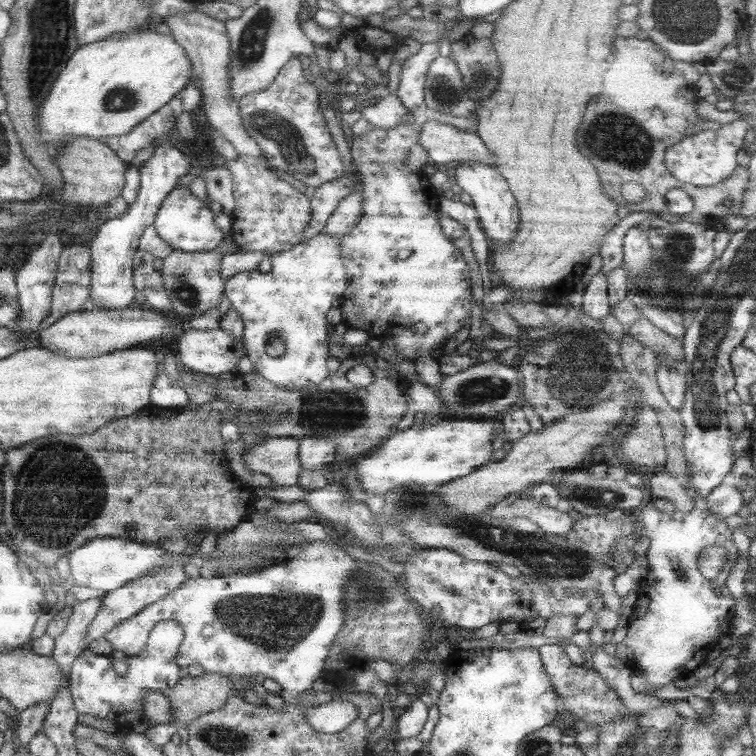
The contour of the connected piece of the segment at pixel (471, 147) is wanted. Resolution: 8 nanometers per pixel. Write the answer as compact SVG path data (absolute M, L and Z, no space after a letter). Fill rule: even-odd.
M434 119L426 121L420 129L418 144L428 153L429 162L440 168L453 160L494 166L489 162L490 150L477 133L458 130Z

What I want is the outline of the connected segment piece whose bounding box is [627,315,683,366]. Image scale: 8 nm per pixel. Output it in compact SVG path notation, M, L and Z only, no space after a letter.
M644 315L627 330L628 335L640 344L650 347L655 354L664 353L682 366L683 346L680 339L670 337L652 324Z

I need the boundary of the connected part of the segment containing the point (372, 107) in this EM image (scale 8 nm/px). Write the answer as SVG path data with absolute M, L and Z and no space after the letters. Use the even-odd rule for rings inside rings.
M397 93L378 99L376 103L364 103L361 117L370 122L371 126L388 130L401 124L402 116L406 116L407 123L410 120L409 110L399 101Z

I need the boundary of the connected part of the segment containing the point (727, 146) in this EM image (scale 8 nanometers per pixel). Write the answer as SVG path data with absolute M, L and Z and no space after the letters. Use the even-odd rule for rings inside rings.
M740 116L732 122L721 124L718 130L708 129L690 134L666 149L665 165L678 182L700 188L720 184L737 169L736 156L738 150L744 148L744 135L747 130L748 123Z

